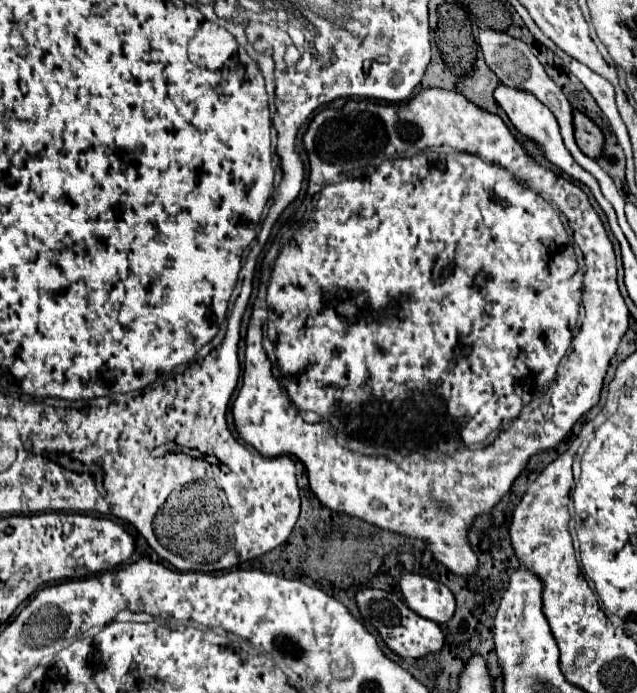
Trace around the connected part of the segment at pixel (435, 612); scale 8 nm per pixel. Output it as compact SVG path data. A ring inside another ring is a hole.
M403 572L399 586L403 592L405 604L415 614L427 620L433 620L437 624L445 624L451 620L455 612L455 596L441 582L413 572Z

